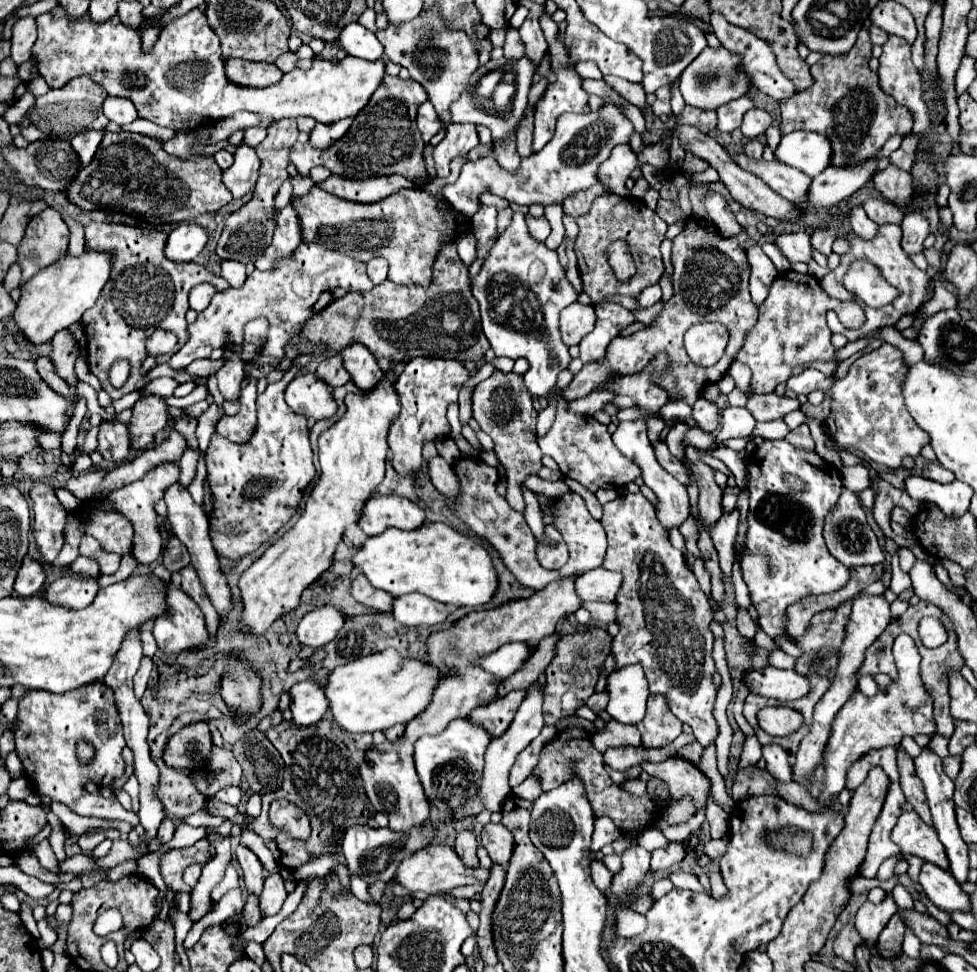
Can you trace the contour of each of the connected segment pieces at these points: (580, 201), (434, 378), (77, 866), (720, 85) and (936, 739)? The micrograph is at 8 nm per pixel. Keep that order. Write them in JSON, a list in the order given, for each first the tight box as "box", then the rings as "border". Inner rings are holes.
[{"box":[563,183,607,219],"border":[[[595,183],[593,187],[589,189],[583,189],[583,191],[577,191],[573,195],[569,195],[565,201],[563,201],[563,211],[567,215],[571,215],[573,219],[577,219],[577,215],[585,215],[585,211],[589,211],[593,199],[597,195],[603,195],[607,193],[607,187],[603,183]]]},{"box":[387,359,469,475],"border":[[[411,359],[395,381],[395,391],[401,401],[401,411],[393,419],[387,435],[391,449],[391,461],[397,473],[415,475],[421,467],[421,447],[423,441],[433,441],[439,433],[449,431],[449,421],[445,417],[449,403],[457,401],[457,393],[469,379],[469,371],[459,361],[449,359]]]},{"box":[59,854,93,873],"border":[[[84,854],[75,855],[59,863],[63,873],[81,873],[81,871],[89,871],[89,867],[93,867],[93,859]]]},{"box":[681,47,753,109],"border":[[[705,47],[701,55],[687,65],[687,69],[681,73],[681,93],[687,105],[699,107],[699,109],[719,109],[721,105],[739,99],[749,93],[753,87],[751,79],[739,69],[741,57],[727,51],[725,47]]]},{"box":[929,735,949,757],"border":[[[931,735],[931,741],[929,741],[929,747],[939,755],[939,757],[947,757],[949,755],[949,751],[947,751],[947,743],[949,743],[949,739],[945,739],[945,737],[941,737],[941,735]]]}]

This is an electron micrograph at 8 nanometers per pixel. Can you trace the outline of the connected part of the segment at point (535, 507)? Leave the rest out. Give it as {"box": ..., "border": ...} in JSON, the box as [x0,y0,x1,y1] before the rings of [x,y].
{"box":[521,485,545,539],"border":[[[521,485],[521,491],[523,491],[523,499],[525,499],[525,509],[523,509],[523,517],[529,525],[529,529],[533,531],[533,535],[537,539],[543,537],[543,529],[545,525],[541,525],[541,507],[539,507],[539,499],[533,491],[529,491],[525,485]]]}

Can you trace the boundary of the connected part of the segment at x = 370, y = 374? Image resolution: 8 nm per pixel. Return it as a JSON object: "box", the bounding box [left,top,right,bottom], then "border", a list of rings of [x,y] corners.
{"box":[341,343,383,391],"border":[[[357,343],[357,347],[347,347],[345,351],[341,351],[341,355],[345,361],[345,369],[361,391],[375,389],[375,385],[383,379],[383,371],[379,369],[375,357],[371,355],[371,351],[365,351],[361,343]]]}

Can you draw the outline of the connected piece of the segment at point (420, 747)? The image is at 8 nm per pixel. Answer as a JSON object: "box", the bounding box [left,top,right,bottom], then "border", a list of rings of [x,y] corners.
{"box":[415,719,491,811],"border":[[[455,719],[439,735],[425,735],[415,743],[415,767],[427,799],[441,811],[467,801],[481,783],[483,753],[491,743],[491,733],[471,719]]]}

